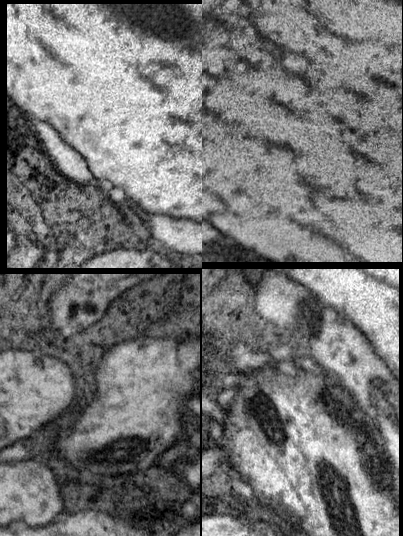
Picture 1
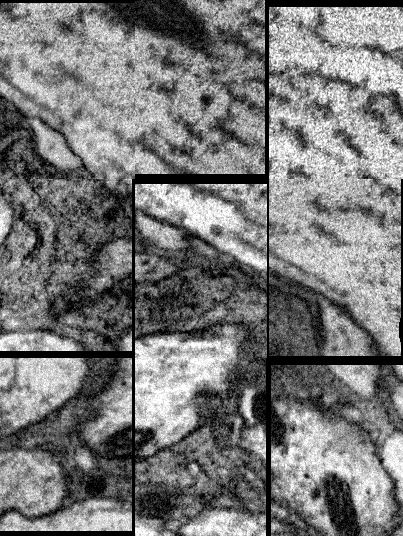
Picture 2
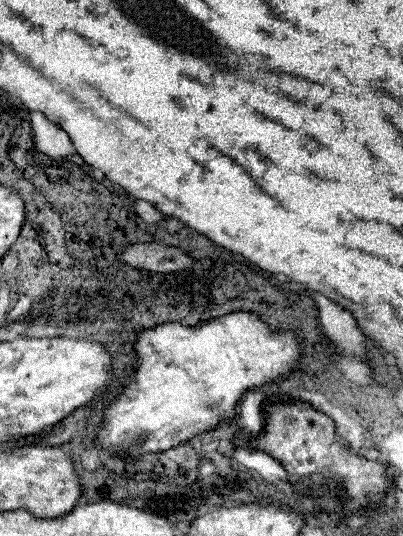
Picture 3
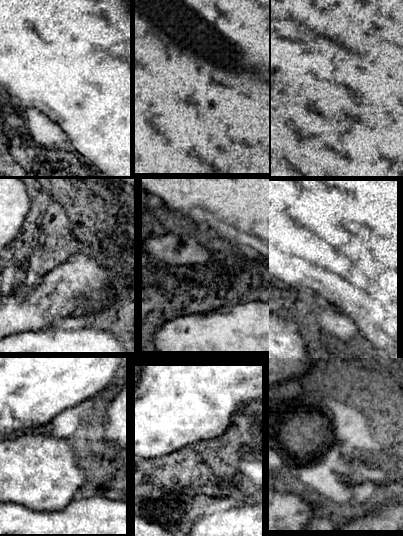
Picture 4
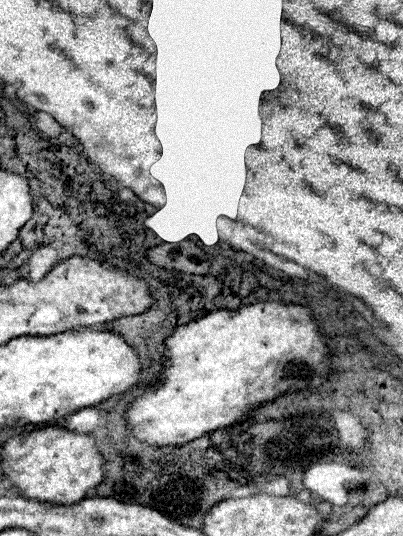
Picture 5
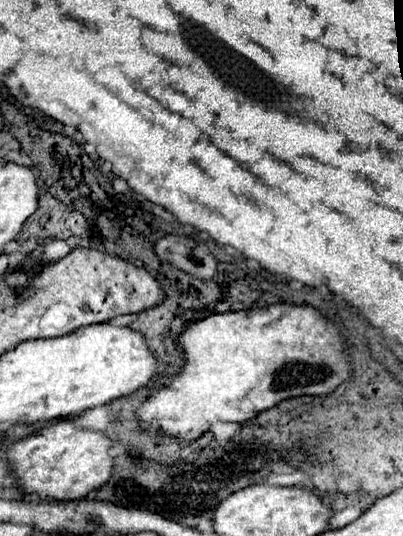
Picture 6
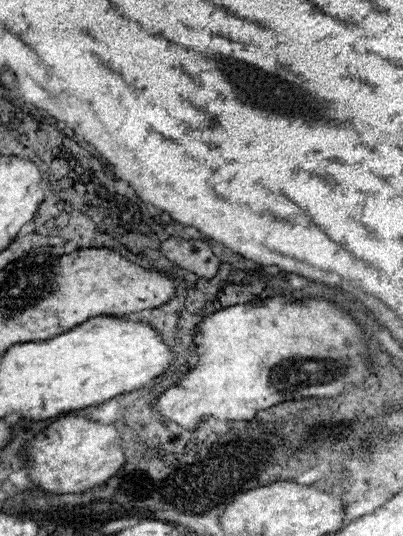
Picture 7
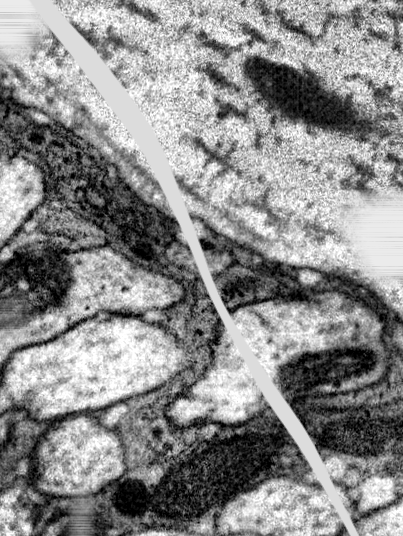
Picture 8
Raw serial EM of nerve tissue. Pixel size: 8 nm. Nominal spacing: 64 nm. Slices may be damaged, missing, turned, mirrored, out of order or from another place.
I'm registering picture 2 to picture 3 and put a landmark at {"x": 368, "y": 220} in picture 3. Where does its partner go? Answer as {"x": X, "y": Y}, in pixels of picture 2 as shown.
{"x": 361, "y": 215}

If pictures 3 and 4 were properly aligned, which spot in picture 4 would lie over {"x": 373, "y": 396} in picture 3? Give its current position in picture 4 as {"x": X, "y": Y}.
{"x": 373, "y": 390}

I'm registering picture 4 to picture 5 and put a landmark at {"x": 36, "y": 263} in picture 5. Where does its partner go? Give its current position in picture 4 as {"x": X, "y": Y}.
{"x": 38, "y": 256}

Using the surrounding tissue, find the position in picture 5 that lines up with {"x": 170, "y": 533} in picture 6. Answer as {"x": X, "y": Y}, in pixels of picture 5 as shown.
{"x": 169, "y": 534}

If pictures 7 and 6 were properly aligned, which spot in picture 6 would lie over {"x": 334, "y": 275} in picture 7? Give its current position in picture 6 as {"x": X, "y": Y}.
{"x": 332, "y": 279}

